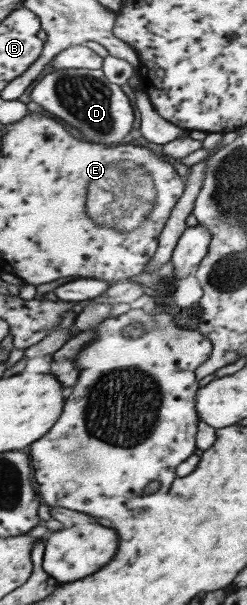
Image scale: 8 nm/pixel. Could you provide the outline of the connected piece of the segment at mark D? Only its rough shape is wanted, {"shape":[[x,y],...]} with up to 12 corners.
{"shape":[[56,69],[30,98],[87,143],[117,147],[133,123],[100,69]]}

